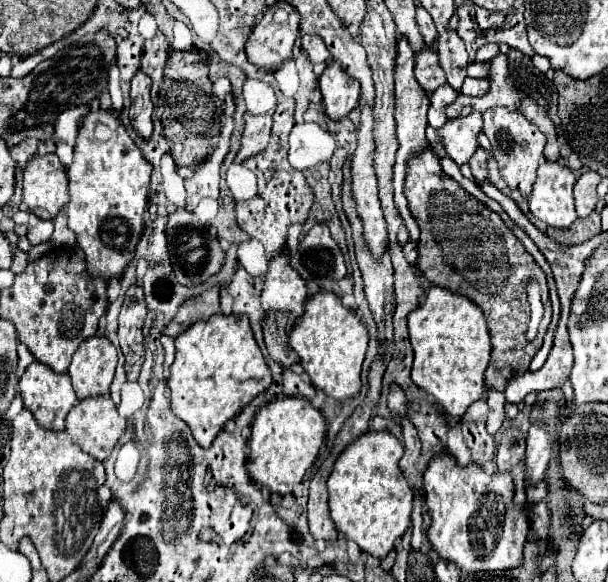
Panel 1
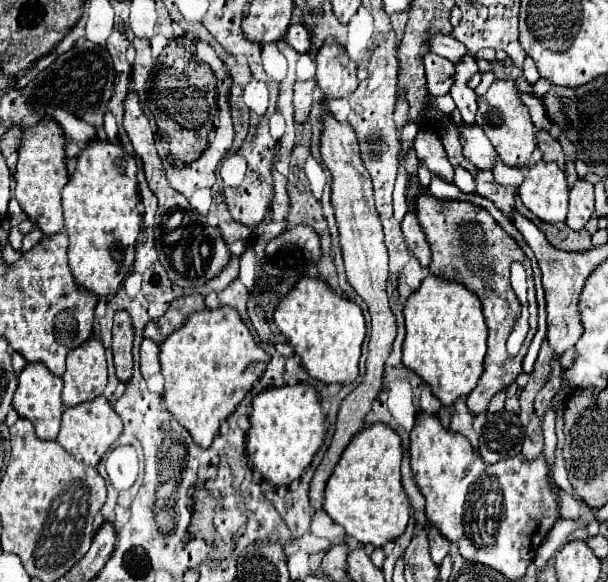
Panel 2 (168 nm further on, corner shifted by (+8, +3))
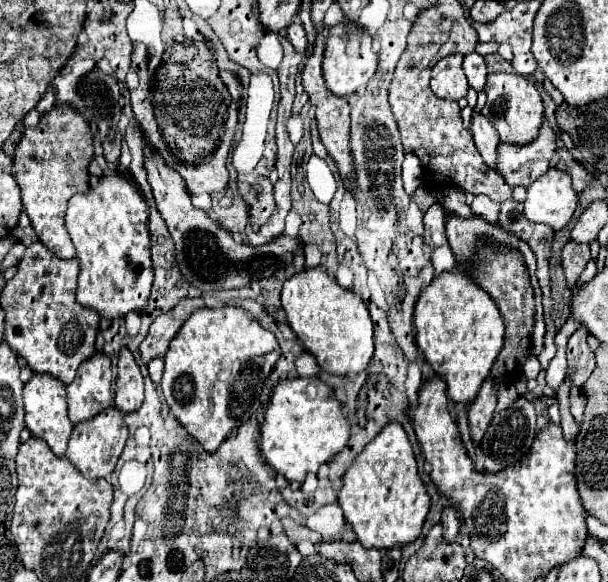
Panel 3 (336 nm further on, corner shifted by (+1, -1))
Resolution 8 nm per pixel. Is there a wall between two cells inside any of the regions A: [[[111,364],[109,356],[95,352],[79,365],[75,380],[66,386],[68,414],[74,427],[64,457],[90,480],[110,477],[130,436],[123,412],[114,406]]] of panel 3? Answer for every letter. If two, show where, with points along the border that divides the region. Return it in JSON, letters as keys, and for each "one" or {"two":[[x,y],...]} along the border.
{"A":{"two":[[113,406],[107,406],[97,414],[74,424]]}}

